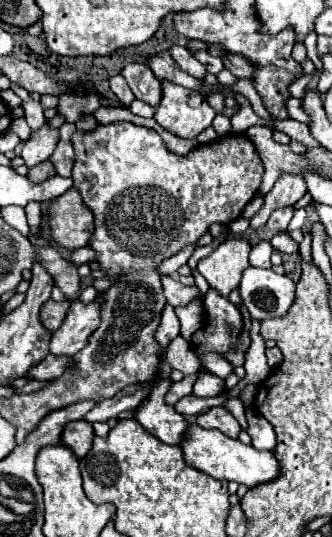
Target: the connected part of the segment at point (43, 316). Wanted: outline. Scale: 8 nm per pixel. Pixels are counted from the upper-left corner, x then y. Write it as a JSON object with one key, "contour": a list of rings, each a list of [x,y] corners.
{"contour":[[[48,299],[46,305],[40,309],[40,323],[42,323],[50,333],[54,333],[54,331],[62,325],[62,321],[64,321],[64,317],[66,317],[66,313],[68,313],[68,307],[70,307],[70,301],[56,303],[56,301]]]}

